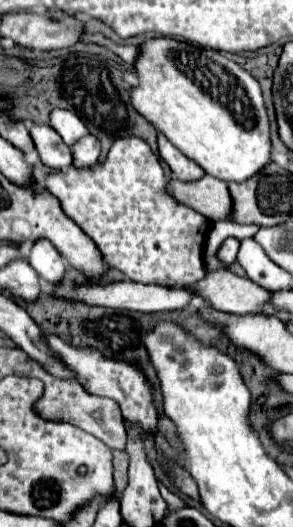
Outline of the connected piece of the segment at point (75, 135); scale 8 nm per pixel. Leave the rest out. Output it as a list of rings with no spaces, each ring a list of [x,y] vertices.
[[[55,108],[51,114],[49,114],[49,124],[59,132],[59,136],[63,138],[63,142],[67,146],[73,146],[81,136],[89,134],[85,124],[69,110],[61,110],[61,108]]]

